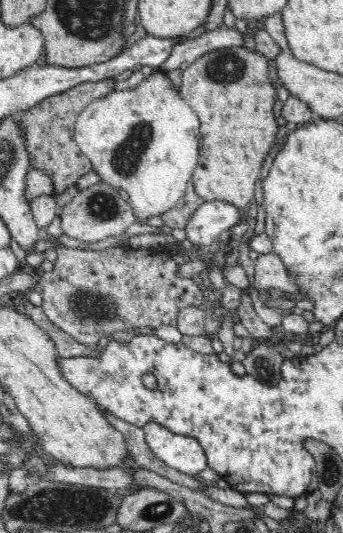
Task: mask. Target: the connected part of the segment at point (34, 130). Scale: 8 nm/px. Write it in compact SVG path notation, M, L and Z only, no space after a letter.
M107 78L100 82L85 82L75 85L68 91L42 99L40 103L26 110L19 119L19 126L24 132L30 163L34 168L44 170L52 178L56 195L63 194L65 189L76 183L84 173L93 169L93 165L89 163L87 157L74 143L75 133L66 133L64 123L60 123L60 121L64 121L64 111L76 119L76 115L82 113L82 109L88 103L96 101L100 97L106 97L110 91L114 91L116 89L114 83L115 79Z

